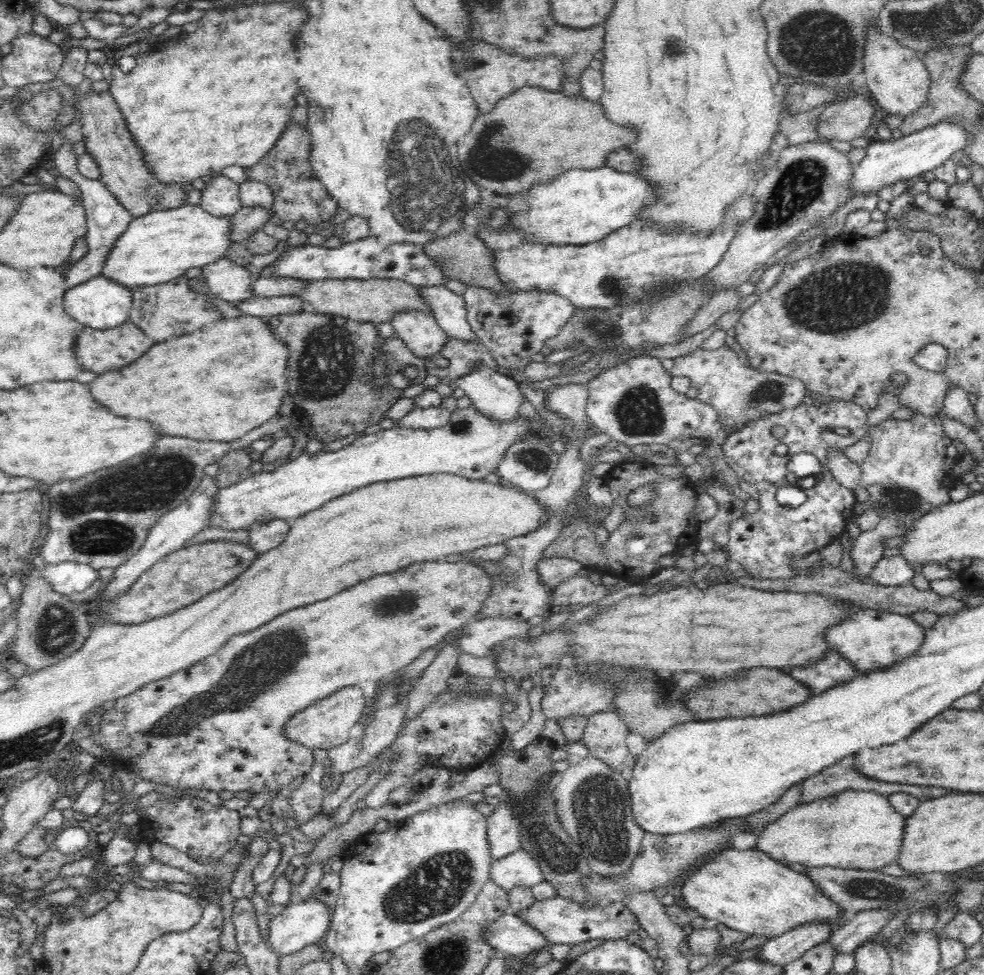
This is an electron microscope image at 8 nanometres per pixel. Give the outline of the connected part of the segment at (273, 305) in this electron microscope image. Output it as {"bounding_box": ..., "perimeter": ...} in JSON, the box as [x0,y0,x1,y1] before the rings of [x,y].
{"bounding_box":[234,296,303,318],"perimeter":[[[256,296],[234,304],[244,315],[267,318],[277,314],[296,314],[303,310],[303,300],[296,296]]]}

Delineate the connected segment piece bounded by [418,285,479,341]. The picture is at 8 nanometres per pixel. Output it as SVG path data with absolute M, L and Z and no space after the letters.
M446 285L419 286L418 292L448 337L479 341L467 323L467 308L463 295L450 291Z

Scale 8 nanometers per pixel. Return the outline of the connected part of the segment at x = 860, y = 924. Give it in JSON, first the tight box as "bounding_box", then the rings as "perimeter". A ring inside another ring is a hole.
{"bounding_box":[824,908,895,954],"perimeter":[[[887,908],[860,911],[850,915],[842,926],[834,929],[824,943],[831,944],[838,953],[853,954],[895,915]]]}

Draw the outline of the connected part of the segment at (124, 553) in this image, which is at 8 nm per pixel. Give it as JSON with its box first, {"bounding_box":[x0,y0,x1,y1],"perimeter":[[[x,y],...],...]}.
{"bounding_box":[41,425,269,571],"perimeter":[[[264,425],[255,428],[241,439],[228,442],[210,440],[188,440],[178,436],[164,436],[158,440],[156,450],[146,456],[136,456],[126,464],[118,464],[114,468],[98,470],[90,476],[82,476],[78,480],[62,480],[49,486],[50,512],[48,532],[41,538],[41,556],[48,565],[60,563],[80,563],[90,565],[97,571],[100,568],[113,568],[124,564],[134,556],[148,536],[150,528],[156,521],[178,505],[186,502],[187,498],[206,476],[204,468],[222,460],[230,450],[244,450],[258,439],[269,438]]]}

